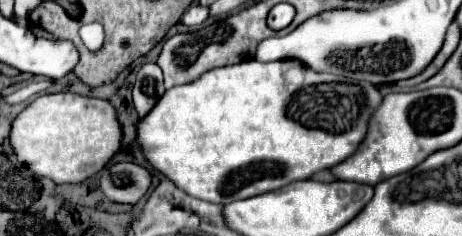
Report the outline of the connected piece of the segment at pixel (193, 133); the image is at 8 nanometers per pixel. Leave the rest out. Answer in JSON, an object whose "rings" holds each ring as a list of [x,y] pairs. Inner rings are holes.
{"rings":[[[252,59],[212,69],[194,83],[168,89],[156,107],[136,125],[136,139],[152,167],[160,169],[182,191],[196,199],[222,197],[206,201],[226,205],[286,187],[294,181],[310,179],[314,173],[342,163],[358,151],[364,135],[368,133],[372,113],[380,107],[380,103],[382,93],[368,81],[356,81],[332,73],[316,73],[310,67],[290,59],[272,63]],[[290,67],[300,71],[304,77],[302,83],[286,83],[284,75]]]}

